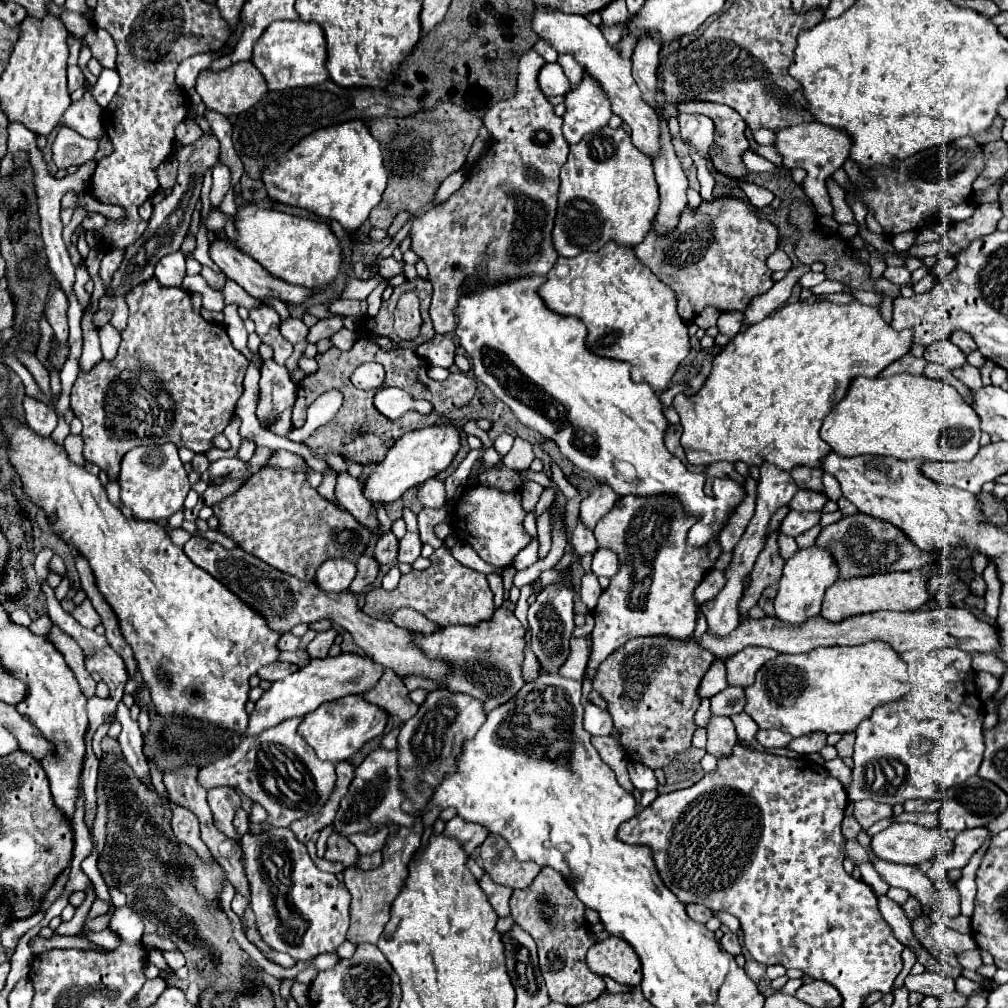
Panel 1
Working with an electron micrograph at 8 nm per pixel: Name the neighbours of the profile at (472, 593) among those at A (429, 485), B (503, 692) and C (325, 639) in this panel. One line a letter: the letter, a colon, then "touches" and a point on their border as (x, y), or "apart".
A: apart
B: touches (469, 624)
C: apart

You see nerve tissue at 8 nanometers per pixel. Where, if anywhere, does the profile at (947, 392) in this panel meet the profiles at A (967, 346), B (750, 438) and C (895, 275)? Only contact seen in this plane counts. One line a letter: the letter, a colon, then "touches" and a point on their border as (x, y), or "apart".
A: apart
B: touches (837, 404)
C: apart

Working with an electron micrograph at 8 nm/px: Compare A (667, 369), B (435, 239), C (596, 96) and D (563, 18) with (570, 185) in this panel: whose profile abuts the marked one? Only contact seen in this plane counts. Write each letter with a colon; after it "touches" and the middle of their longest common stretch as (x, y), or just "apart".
A: touches (579, 253)
B: touches (557, 201)
C: touches (588, 134)
D: touches (635, 145)

